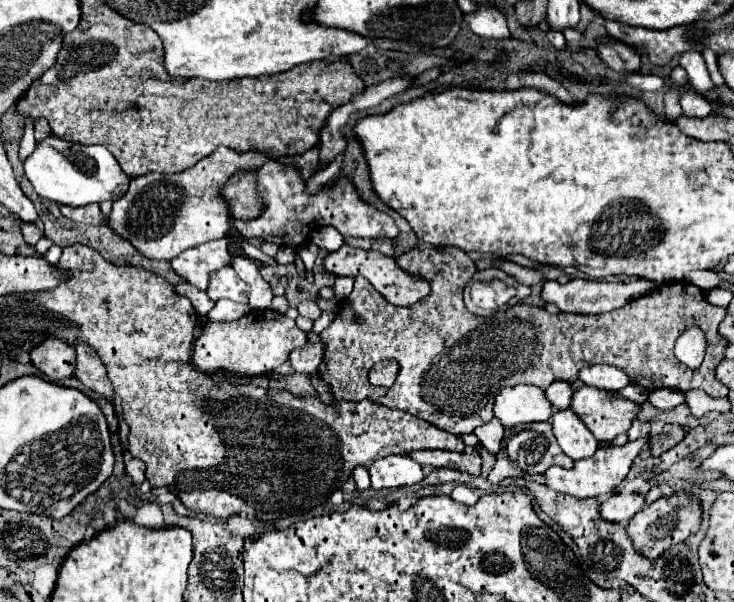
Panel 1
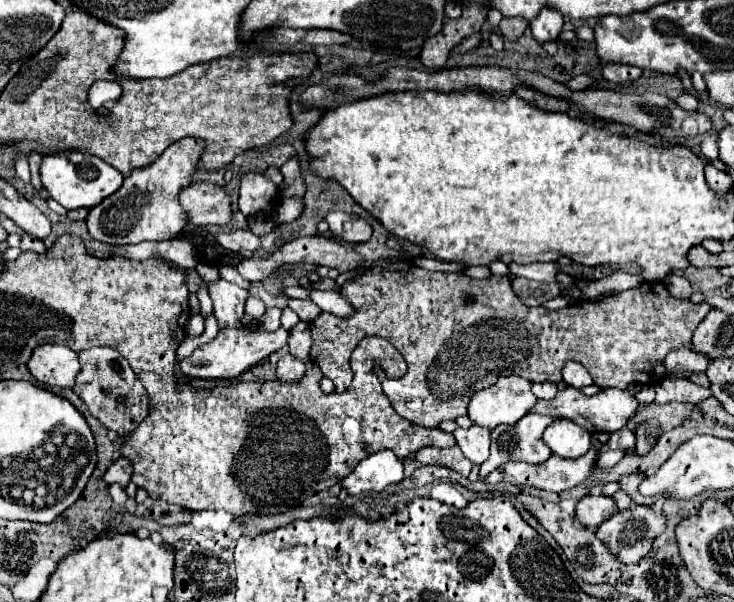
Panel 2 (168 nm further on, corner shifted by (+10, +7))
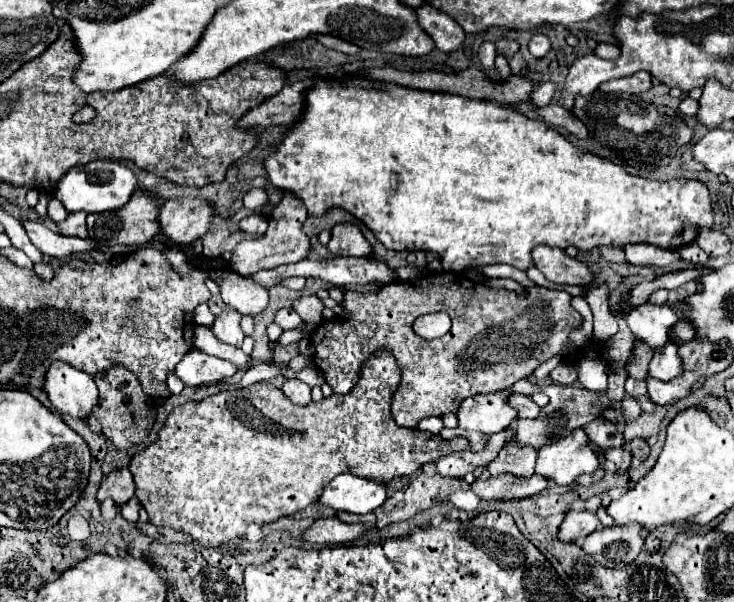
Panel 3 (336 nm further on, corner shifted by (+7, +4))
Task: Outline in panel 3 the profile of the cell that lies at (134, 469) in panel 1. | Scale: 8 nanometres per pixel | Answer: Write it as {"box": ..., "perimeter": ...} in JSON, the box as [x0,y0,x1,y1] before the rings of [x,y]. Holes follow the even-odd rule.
{"box":[98,468,134,506],"perimeter":[[[128,468],[112,470],[104,480],[98,490],[98,502],[112,498],[118,506],[128,502],[134,496],[134,478]]]}

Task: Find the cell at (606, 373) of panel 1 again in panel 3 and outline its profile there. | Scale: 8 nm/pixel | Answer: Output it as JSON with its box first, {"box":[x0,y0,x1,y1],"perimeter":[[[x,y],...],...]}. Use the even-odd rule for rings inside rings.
{"box":[550,362,578,384],"perimeter":[[[560,362],[552,372],[550,372],[550,378],[556,382],[556,384],[574,384],[578,380],[578,374],[574,370],[574,366],[570,362]]]}

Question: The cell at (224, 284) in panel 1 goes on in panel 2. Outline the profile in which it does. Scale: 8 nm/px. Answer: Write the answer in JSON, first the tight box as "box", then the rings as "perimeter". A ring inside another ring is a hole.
{"box":[209,279,249,329],"perimeter":[[[219,279],[209,287],[209,295],[213,299],[213,315],[219,323],[219,329],[227,327],[241,327],[243,317],[243,305],[249,297],[245,289],[239,285],[233,285],[225,279]]]}

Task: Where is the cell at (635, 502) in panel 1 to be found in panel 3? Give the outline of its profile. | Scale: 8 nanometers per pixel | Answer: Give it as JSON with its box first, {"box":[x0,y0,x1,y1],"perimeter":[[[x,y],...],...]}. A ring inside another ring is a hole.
{"box":[558,510,600,542],"perimeter":[[[570,510],[560,524],[558,538],[564,542],[582,542],[588,534],[592,534],[600,526],[600,520],[590,510]]]}

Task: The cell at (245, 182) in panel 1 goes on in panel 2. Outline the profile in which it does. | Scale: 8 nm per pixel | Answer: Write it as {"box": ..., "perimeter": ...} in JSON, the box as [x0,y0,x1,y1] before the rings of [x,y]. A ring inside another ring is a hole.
{"box":[179,181,231,227],"perimeter":[[[211,181],[193,183],[181,189],[179,201],[189,215],[189,223],[195,227],[227,225],[231,221],[229,195]]]}

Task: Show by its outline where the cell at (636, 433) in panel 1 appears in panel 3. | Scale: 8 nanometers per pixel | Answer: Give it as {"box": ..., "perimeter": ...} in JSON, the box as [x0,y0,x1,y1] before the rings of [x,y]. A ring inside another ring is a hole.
{"box":[606,446,632,470],"perimeter":[[[620,446],[620,448],[608,448],[608,450],[606,450],[606,460],[614,462],[618,470],[626,470],[626,468],[630,466],[632,454],[630,454],[624,446]]]}

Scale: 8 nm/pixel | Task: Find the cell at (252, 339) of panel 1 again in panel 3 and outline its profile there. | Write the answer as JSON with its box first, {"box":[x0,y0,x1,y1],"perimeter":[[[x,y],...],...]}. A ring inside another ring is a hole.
{"box":[174,348,238,386],"perimeter":[[[194,348],[178,362],[174,372],[186,386],[206,386],[224,378],[232,378],[238,368],[228,360],[204,354]]]}

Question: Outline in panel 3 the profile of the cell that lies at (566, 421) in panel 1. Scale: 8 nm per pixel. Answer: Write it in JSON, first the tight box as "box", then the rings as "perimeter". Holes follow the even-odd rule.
{"box":[536,428,598,484],"perimeter":[[[576,428],[568,436],[550,440],[538,450],[536,474],[548,476],[556,484],[572,484],[576,476],[594,472],[598,466],[598,456],[584,428]]]}

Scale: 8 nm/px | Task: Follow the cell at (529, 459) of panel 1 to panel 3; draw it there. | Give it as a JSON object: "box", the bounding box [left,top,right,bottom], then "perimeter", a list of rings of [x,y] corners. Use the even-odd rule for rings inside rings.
{"box":[486,438,536,478],"perimeter":[[[510,438],[498,452],[498,456],[486,466],[492,476],[500,474],[514,474],[530,478],[534,474],[536,466],[536,448],[532,446],[520,446],[516,438]]]}

